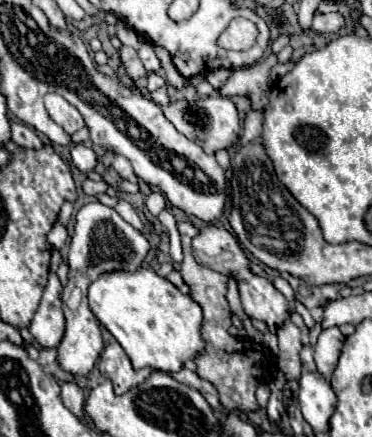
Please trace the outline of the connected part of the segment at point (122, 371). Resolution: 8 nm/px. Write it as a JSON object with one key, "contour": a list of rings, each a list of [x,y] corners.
{"contour":[[[115,340],[101,352],[99,370],[101,370],[101,374],[105,378],[109,378],[113,382],[117,394],[125,394],[129,388],[141,384],[149,376],[149,372],[151,372],[149,368],[135,370],[131,366],[129,356],[121,348],[121,344],[115,342]]]}

